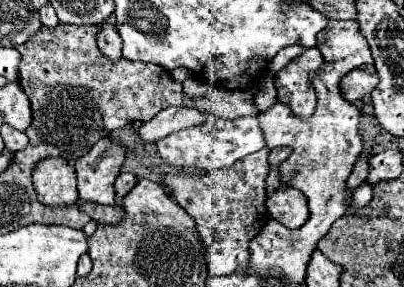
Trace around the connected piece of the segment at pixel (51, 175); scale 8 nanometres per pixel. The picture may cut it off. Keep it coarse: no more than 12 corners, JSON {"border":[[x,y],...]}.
{"border":[[66,158],[40,160],[32,174],[38,200],[72,206],[76,174]]}

